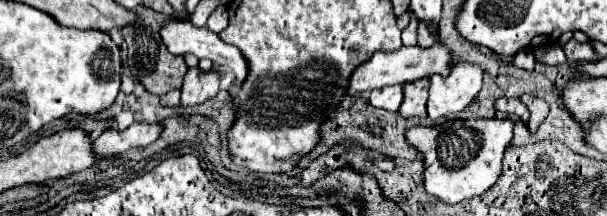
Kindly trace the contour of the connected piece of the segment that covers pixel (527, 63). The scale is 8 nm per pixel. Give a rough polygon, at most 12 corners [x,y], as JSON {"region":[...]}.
{"region":[[520,51],[514,65],[532,71],[536,59],[530,51]]}

